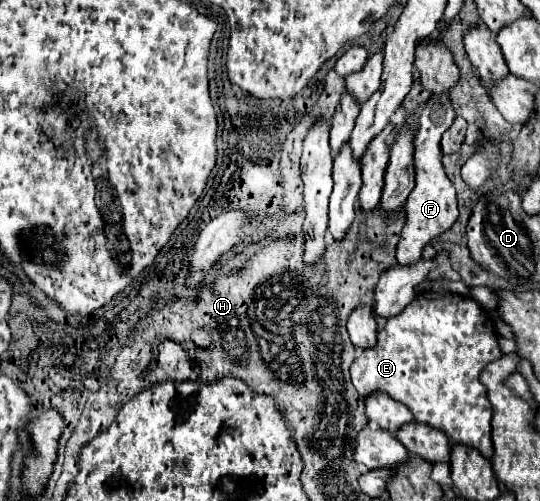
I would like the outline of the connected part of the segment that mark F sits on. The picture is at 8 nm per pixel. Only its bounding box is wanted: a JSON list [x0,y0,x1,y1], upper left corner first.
[397,94,459,266]

